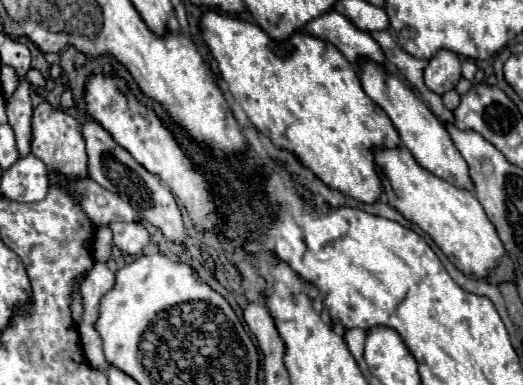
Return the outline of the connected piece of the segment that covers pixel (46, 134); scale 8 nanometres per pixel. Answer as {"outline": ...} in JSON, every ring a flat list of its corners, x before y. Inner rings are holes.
{"outline":[[40,103,34,109,32,115,32,141,30,141,30,151,34,151,36,157,40,157,46,167,54,167,60,177,74,177,74,175,86,175,88,167,88,157,84,149,84,137,80,133,80,125,74,117,70,117,64,111,52,109,50,103]]}

